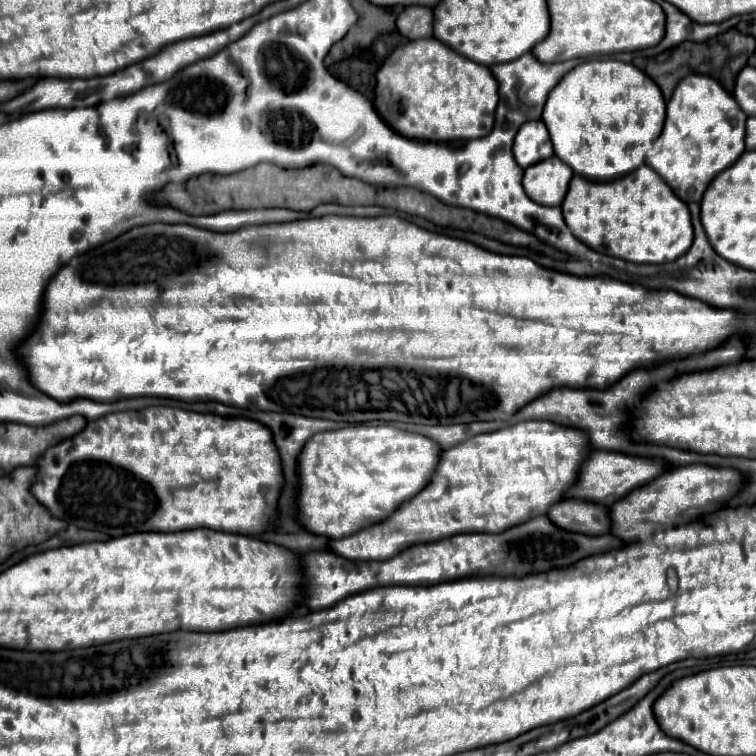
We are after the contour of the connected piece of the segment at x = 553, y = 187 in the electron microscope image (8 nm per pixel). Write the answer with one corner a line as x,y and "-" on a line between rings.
549,157
525,169
523,187
525,193
539,205
561,205
573,177
571,167
567,167
559,157

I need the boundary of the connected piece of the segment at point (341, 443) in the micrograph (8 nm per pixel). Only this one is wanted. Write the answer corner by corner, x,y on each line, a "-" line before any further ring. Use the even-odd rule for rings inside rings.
391,425
317,433
299,455
301,521
311,533
333,539
377,525
431,483
439,459
441,445
437,441

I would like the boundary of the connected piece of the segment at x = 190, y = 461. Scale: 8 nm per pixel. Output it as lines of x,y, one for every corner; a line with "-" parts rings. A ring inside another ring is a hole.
147,407
141,411
121,411
121,413
105,415
97,421
89,421
87,427
79,435
65,439
59,445
51,447
39,459
37,467
39,467
39,481
35,481
35,497
39,497
43,505
47,505
51,515
71,525
77,525
81,529
97,529
113,537
127,535
133,531
179,531
179,529
195,529
195,527
209,527
209,529
219,529
225,533
257,535
257,533
263,533
275,527
277,503
279,503
281,489
285,485
279,449
271,437
271,431
265,425
253,419
245,419
245,417
221,417
221,415
211,415
211,413
185,411
177,407

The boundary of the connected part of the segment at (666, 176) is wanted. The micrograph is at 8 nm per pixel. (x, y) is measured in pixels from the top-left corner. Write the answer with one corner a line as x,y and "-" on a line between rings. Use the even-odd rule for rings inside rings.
689,75
679,81
669,103
661,135
647,151
645,163
655,169
685,203
701,201
709,183
731,167
745,151
745,119
733,95
709,75

